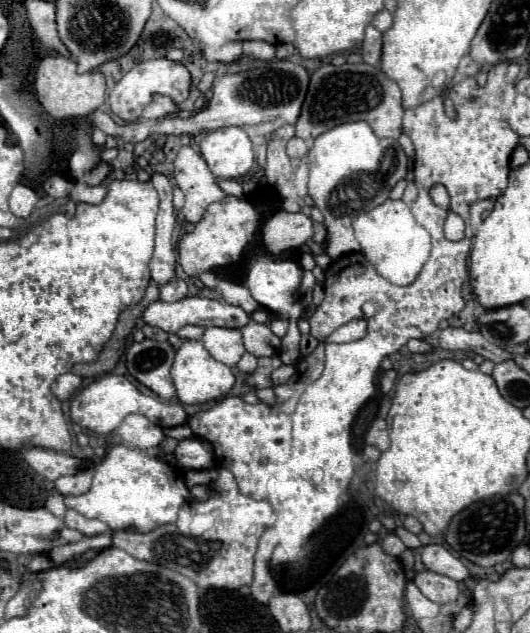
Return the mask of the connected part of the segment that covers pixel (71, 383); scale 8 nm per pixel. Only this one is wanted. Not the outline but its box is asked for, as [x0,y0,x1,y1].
[51,373,83,401]

